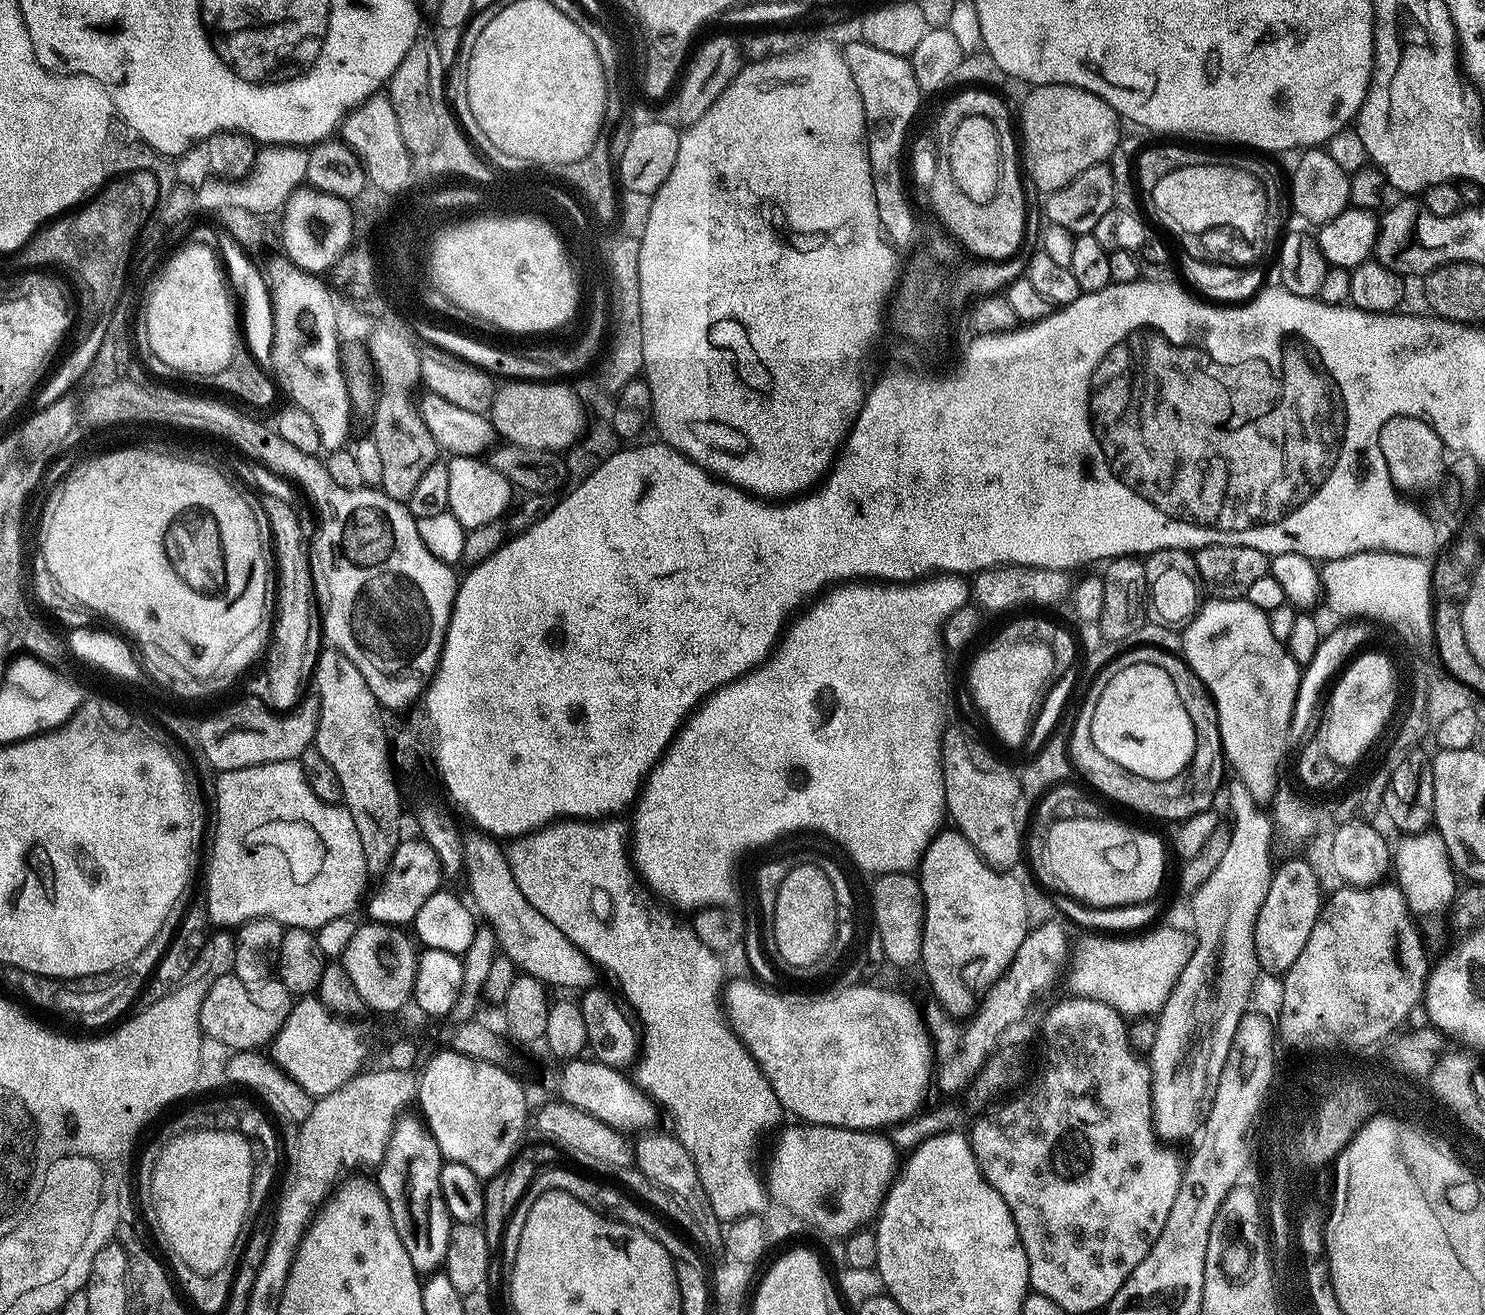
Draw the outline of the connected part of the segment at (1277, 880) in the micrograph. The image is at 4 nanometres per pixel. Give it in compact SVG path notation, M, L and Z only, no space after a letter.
M1288 860L1277 867L1272 874L1270 890L1258 910L1258 918L1254 926L1254 946L1256 962L1268 974L1283 974L1294 966L1298 954L1306 946L1310 932L1320 916L1322 895L1320 896L1320 880L1316 872L1304 860Z

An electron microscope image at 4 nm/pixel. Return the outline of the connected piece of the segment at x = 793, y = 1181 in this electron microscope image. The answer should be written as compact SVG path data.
M803 1122L793 1125L793 1128L788 1128L781 1134L776 1150L770 1158L770 1172L766 1174L768 1195L791 1205L796 1212L809 1216L813 1227L818 1226L822 1231L829 1232L832 1236L840 1236L839 1238L847 1238L861 1226L875 1221L898 1168L895 1146L876 1130L835 1128Z

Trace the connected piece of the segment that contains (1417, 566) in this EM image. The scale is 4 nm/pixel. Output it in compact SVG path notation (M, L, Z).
M1359 552L1346 558L1323 561L1318 573L1322 600L1324 598L1344 618L1367 618L1385 625L1390 620L1396 620L1396 624L1408 624L1408 628L1416 628L1416 632L1428 632L1428 621L1432 619L1432 566L1425 557L1397 552Z

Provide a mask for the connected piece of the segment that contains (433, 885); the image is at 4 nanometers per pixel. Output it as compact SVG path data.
M423 838L401 839L397 849L394 850L393 857L390 858L388 868L379 877L380 885L377 886L376 893L372 897L371 895L367 897L367 919L377 924L411 925L416 919L418 910L422 910L426 898L430 898L430 894L441 891L440 880L442 881L442 873L438 854L427 841Z

